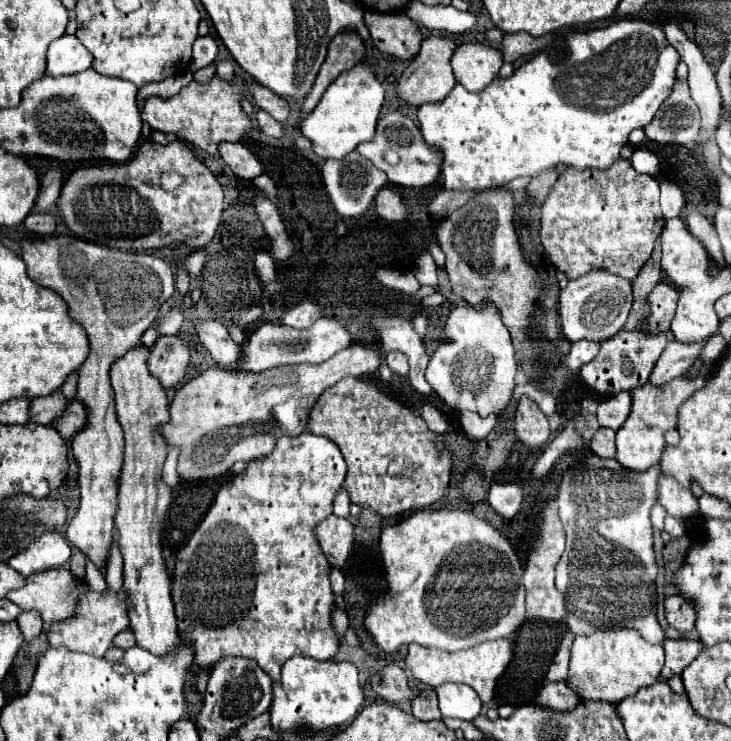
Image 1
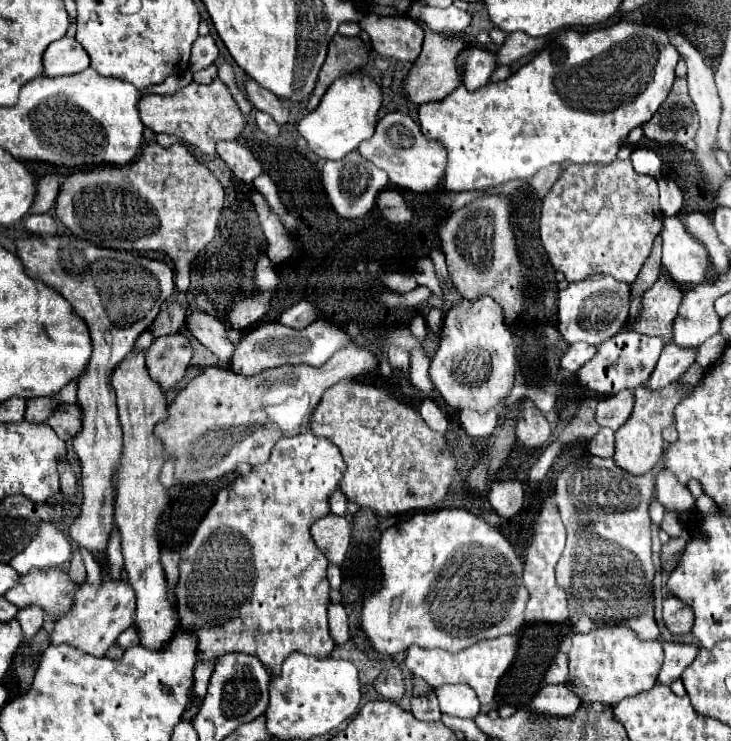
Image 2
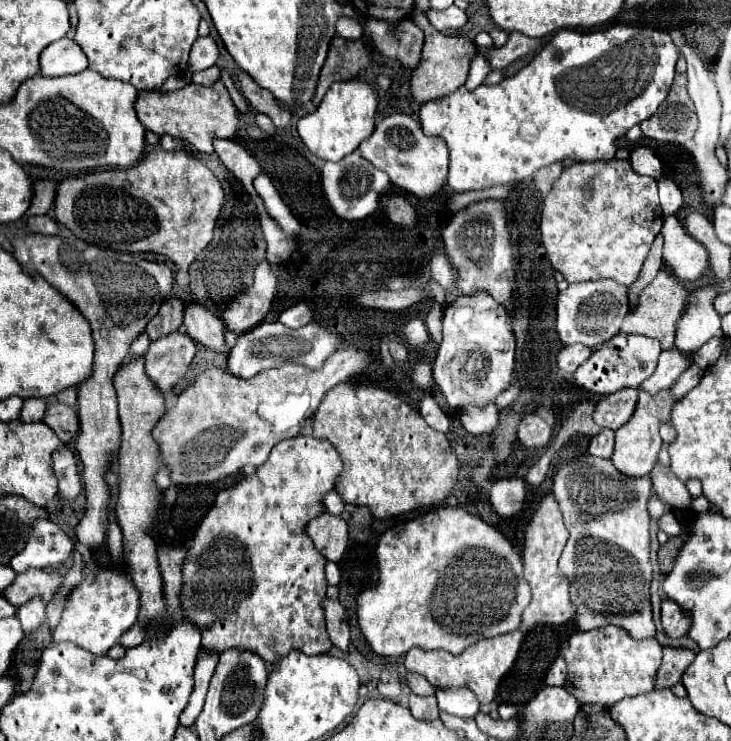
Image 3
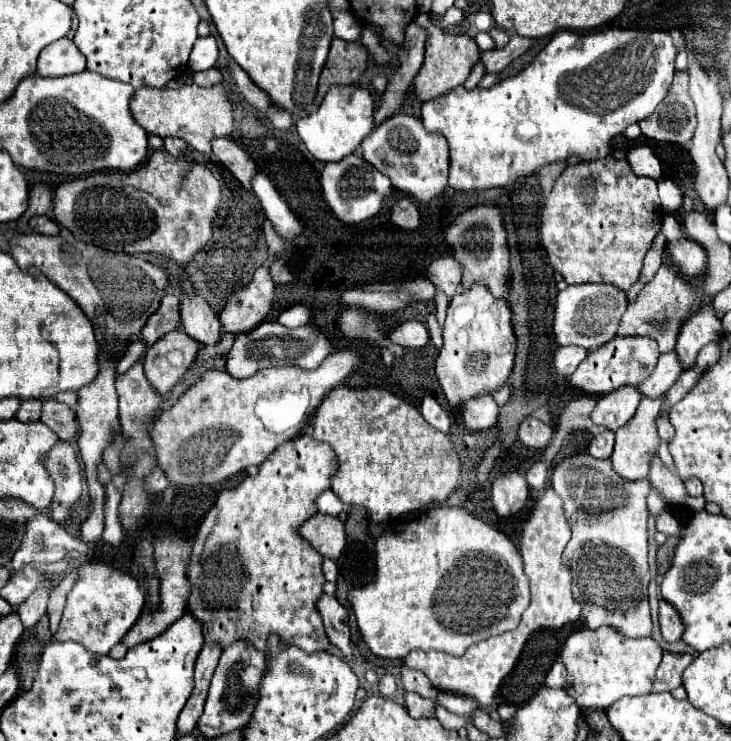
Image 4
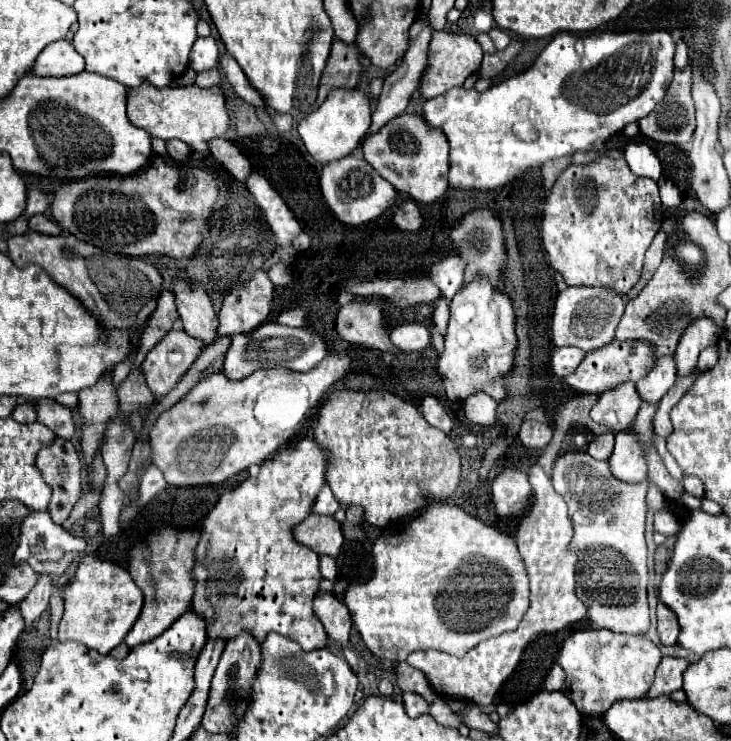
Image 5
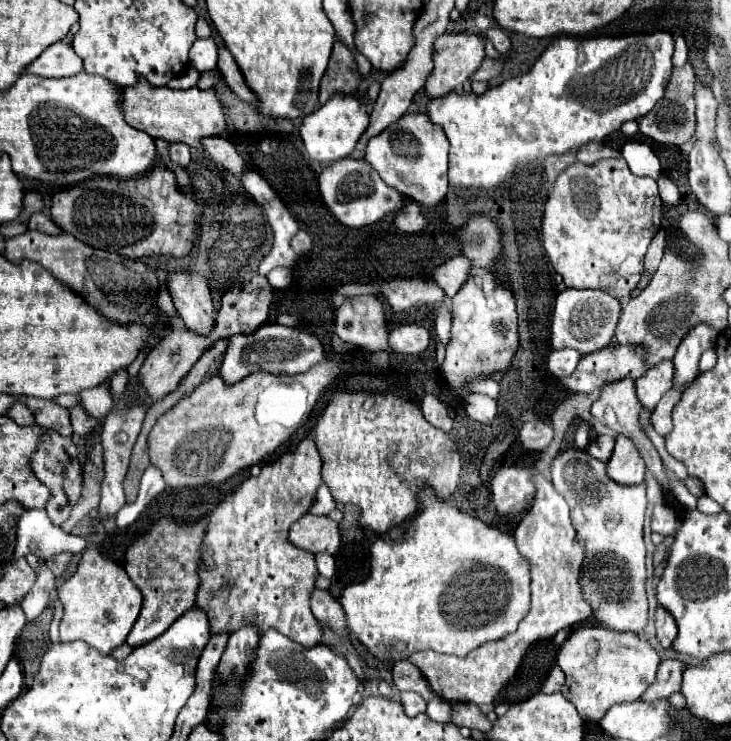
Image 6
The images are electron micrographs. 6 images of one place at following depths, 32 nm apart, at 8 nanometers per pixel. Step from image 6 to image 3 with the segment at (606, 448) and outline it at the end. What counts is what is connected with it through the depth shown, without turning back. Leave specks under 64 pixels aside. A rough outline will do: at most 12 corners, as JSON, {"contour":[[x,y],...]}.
{"contour":[[604,428],[588,444],[588,452],[610,458],[614,432]]}

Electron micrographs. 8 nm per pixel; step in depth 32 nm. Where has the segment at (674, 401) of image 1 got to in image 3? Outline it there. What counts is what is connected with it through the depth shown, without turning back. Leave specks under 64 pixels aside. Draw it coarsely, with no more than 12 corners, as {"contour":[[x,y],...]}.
{"contour":[[640,392],[636,412],[616,430],[612,462],[628,478],[658,460],[662,422],[674,400]]}

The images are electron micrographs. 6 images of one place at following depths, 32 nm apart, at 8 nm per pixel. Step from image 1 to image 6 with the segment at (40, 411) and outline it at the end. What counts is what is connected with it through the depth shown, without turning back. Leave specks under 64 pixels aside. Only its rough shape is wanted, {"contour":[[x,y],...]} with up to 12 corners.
{"contour":[[16,402],[8,408],[8,418],[20,426],[34,424],[32,412]]}

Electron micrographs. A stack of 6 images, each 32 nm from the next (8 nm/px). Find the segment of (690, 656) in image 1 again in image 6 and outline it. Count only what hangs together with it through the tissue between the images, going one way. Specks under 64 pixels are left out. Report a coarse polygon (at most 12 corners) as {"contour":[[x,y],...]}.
{"contour":[[662,660],[656,680],[640,696],[666,700],[680,690],[682,662]]}

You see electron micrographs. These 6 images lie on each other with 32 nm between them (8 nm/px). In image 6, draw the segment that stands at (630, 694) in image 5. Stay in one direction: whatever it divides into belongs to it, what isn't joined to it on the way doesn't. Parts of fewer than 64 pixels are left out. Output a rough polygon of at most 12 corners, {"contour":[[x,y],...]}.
{"contour":[[580,628],[558,652],[562,696],[598,724],[652,684],[634,632]]}

